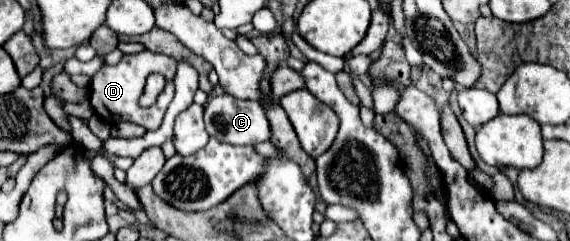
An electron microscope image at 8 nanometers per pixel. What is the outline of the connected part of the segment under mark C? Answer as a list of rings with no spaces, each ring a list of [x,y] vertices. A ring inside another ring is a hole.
[[[228,94],[212,96],[206,102],[204,124],[206,124],[208,136],[216,136],[216,140],[232,144],[232,146],[254,146],[270,138],[270,124],[264,116],[264,108],[254,100],[236,100]]]

